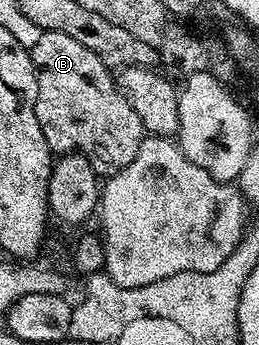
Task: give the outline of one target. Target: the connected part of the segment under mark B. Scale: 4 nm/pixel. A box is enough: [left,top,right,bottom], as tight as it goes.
[29,31,144,174]

